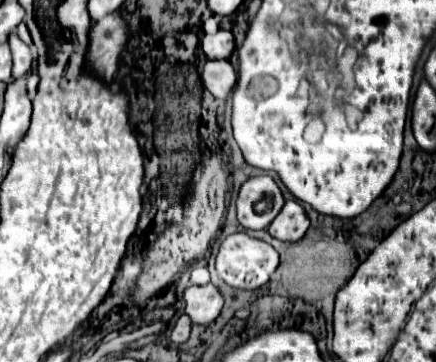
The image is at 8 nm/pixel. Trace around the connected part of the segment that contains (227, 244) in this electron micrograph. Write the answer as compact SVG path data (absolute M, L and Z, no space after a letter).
M234 233L228 235L222 245L220 251L216 255L216 271L218 275L232 287L236 289L260 289L264 283L268 283L270 275L276 271L278 267L278 253L272 245L248 237L246 233Z

